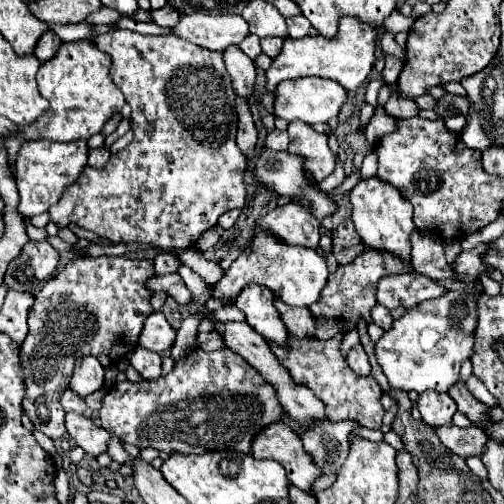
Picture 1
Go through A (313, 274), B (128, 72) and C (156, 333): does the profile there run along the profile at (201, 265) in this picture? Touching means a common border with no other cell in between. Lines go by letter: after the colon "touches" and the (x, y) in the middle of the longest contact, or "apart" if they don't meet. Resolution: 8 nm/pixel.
A: touches (220, 279)
B: touches (184, 249)
C: apart

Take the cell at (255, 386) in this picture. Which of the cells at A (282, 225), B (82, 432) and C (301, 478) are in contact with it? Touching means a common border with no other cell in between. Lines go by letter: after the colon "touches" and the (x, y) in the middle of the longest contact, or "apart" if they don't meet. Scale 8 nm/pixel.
A: apart
B: touches (106, 429)
C: touches (260, 431)

